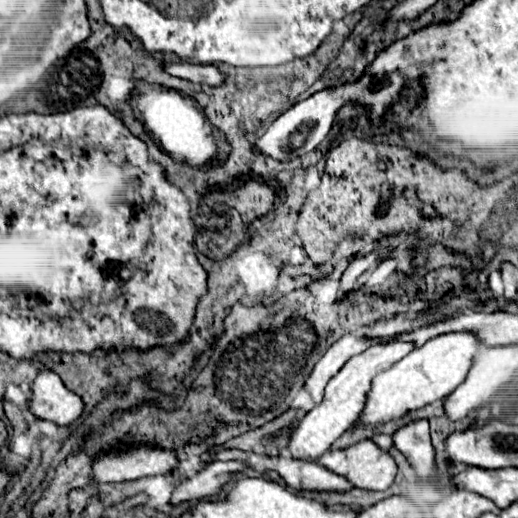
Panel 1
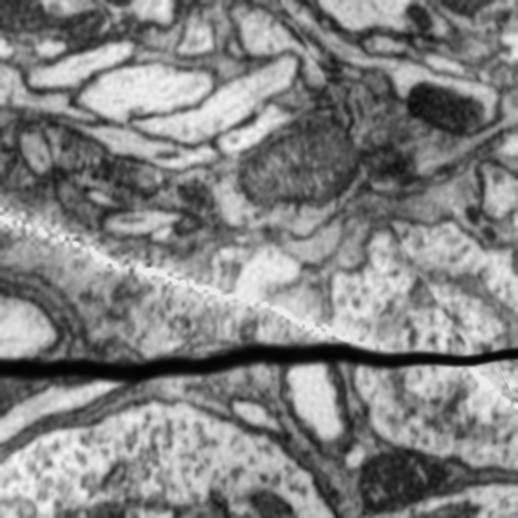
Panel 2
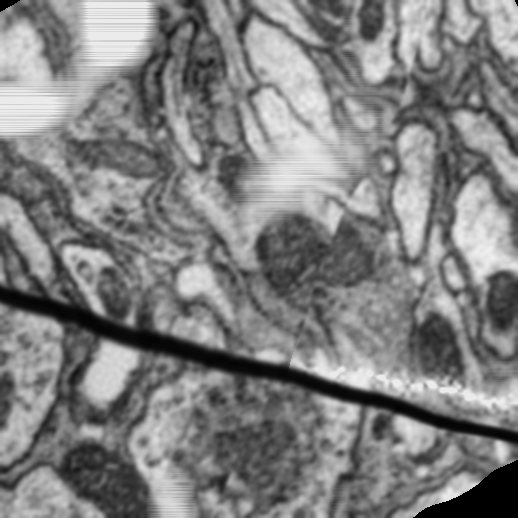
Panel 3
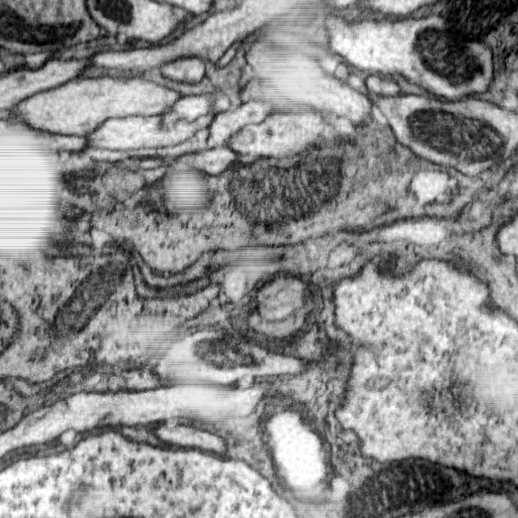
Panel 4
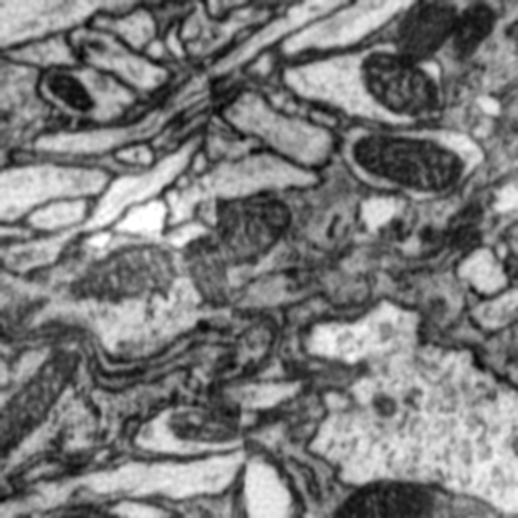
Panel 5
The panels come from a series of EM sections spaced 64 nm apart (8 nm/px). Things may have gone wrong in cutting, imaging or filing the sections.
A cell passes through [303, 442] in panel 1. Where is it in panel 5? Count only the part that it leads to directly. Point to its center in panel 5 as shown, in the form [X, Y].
[59, 214]

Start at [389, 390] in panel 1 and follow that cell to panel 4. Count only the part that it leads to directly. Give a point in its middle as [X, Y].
[79, 108]

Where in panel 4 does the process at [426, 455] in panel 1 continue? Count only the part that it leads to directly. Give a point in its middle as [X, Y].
[187, 69]

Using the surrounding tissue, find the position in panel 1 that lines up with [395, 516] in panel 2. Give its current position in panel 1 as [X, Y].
[51, 49]

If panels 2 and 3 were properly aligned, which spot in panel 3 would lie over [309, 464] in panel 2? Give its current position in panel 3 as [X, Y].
[62, 385]

